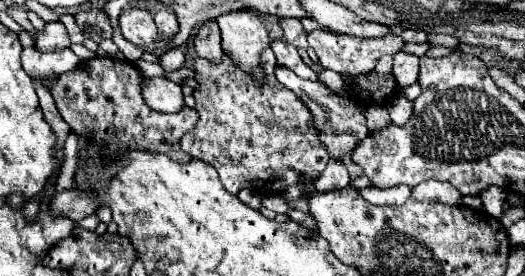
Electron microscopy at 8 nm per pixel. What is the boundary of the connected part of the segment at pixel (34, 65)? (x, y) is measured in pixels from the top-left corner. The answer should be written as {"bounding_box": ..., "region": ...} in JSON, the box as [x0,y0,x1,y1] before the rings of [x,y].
{"bounding_box":[20,32,80,84],"region":[[[28,32],[20,34],[20,42],[24,46],[22,68],[26,70],[26,74],[36,84],[44,84],[46,78],[52,78],[56,74],[72,70],[74,64],[80,62],[80,58],[70,48],[60,50],[60,52],[38,52],[38,50],[34,50],[32,36]]]}

